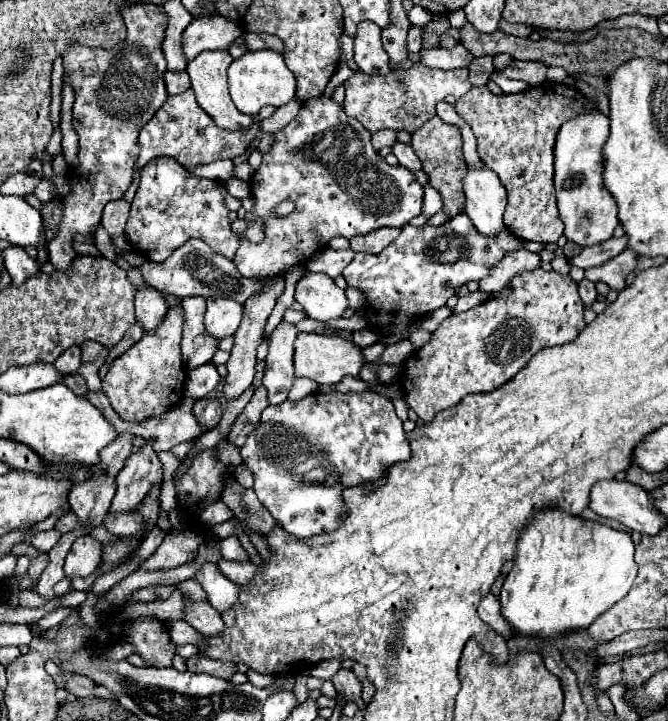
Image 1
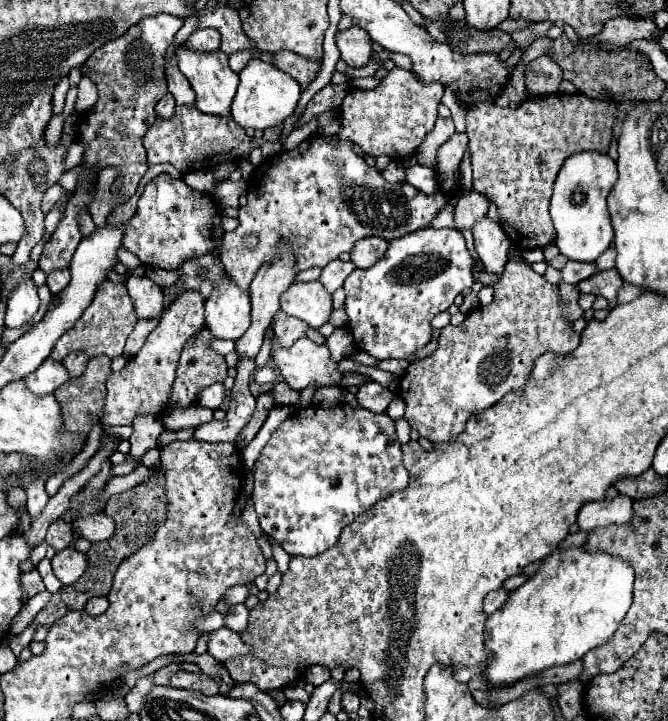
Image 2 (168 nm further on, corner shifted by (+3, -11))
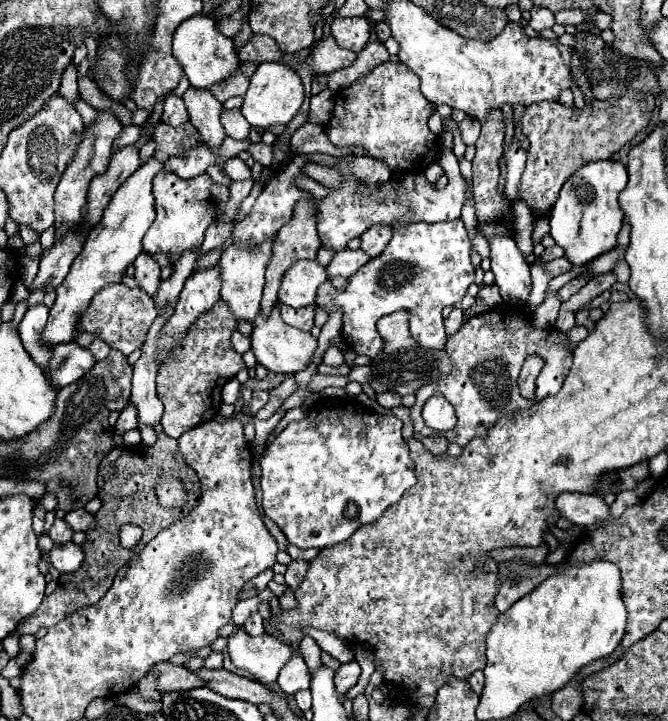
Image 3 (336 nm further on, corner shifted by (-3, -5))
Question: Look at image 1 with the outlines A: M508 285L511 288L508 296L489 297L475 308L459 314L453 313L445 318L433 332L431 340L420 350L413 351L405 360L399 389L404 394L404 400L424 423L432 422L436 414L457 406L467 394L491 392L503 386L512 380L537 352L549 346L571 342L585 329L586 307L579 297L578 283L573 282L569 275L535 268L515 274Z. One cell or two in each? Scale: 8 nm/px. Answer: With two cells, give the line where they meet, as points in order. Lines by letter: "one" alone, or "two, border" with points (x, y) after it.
A: one

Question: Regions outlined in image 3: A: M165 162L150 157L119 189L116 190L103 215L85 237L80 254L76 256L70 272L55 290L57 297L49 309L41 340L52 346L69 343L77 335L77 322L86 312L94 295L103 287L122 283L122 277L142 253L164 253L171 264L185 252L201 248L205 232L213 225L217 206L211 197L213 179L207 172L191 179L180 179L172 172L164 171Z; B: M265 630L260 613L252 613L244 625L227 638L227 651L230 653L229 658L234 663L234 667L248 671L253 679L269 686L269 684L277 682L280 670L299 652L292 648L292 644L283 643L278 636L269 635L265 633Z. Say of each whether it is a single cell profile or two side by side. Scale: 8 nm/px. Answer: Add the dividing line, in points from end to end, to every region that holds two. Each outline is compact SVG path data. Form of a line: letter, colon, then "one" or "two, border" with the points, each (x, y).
A: two, border (163, 170), (160, 170), (151, 181), (154, 218), (142, 237), (143, 249)
B: two, border (242, 626), (253, 636), (264, 634)

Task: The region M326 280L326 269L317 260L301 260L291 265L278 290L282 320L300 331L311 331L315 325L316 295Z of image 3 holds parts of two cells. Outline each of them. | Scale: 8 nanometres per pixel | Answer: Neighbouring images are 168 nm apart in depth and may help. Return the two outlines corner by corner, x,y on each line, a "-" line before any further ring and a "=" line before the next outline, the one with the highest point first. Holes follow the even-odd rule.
317,260
295,262
281,278
278,302
293,309
315,305
319,287
326,280
329,280
326,269
=
281,305
281,316
285,323
300,331
311,331
315,325
315,310
317,306
309,305
308,308
293,309
288,305

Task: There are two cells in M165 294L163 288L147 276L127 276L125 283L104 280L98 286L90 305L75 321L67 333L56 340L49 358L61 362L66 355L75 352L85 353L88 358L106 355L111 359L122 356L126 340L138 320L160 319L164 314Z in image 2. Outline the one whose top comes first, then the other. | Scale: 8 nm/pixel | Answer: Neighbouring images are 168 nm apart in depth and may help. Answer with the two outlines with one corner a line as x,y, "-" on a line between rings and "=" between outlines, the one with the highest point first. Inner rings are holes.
127,276
124,283
138,320
160,319
164,314
163,288
147,276
=
104,280
98,286
92,302
75,321
74,326
56,340
49,358
61,362
66,355
75,352
85,353
88,358
106,355
110,360
119,355
122,356
126,340
134,330
137,321
138,318
125,284

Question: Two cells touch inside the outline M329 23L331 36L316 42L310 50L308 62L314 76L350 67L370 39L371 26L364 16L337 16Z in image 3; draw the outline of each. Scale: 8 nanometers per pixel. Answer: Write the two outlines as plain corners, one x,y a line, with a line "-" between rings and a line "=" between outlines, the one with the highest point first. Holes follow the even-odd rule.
335,17
331,19
331,37
342,48
354,53
360,53
368,44
371,26
366,18
360,17
=
331,36
313,44
308,58
314,76
350,67
354,61
357,61
357,53
340,47

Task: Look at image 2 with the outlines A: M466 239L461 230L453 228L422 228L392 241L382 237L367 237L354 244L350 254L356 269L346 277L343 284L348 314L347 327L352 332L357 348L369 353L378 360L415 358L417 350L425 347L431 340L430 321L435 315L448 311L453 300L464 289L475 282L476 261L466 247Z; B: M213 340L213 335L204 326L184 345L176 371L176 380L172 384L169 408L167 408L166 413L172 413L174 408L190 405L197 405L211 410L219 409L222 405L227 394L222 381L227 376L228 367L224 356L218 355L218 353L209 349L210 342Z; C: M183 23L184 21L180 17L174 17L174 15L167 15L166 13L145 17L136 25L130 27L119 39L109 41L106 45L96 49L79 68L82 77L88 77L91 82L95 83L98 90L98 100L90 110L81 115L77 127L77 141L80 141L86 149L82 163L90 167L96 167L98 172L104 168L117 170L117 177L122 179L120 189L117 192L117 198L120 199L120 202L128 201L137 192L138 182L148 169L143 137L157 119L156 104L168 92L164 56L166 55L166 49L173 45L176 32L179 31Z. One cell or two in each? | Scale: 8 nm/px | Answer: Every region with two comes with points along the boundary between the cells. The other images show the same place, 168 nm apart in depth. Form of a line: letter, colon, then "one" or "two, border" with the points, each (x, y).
A: two, border (389, 241), (385, 253), (378, 260), (367, 268), (356, 268)
B: two, border (221, 382), (214, 382), (206, 386), (197, 395), (197, 404)
C: one

